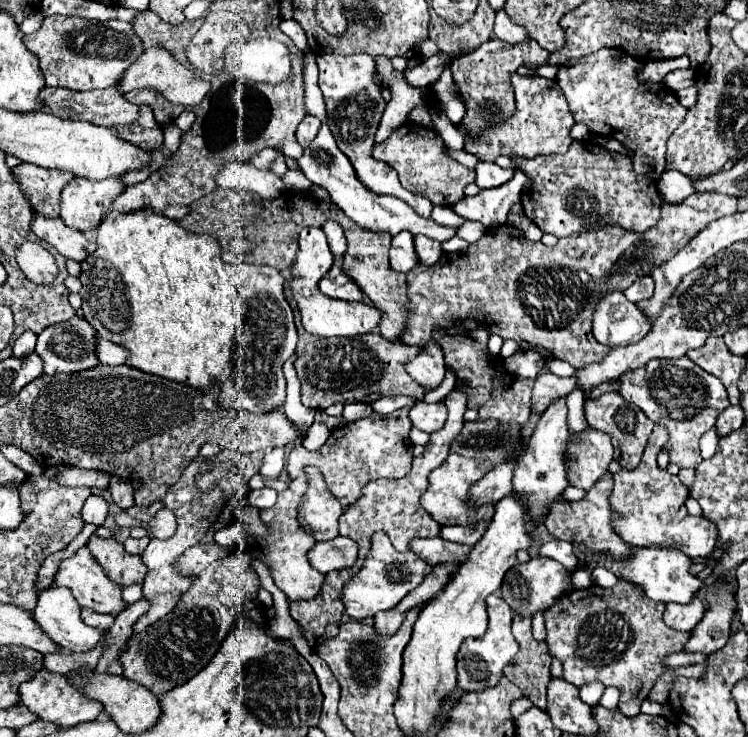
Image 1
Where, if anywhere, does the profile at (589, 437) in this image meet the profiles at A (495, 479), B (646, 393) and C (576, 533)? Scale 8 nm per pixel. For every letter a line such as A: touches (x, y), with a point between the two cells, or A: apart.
A: apart
B: apart
C: touches (597, 480)

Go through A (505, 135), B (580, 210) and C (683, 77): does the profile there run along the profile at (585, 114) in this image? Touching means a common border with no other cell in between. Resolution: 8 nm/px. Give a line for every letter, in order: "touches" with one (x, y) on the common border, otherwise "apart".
A: touches (565, 100)
B: touches (638, 172)
C: touches (669, 87)

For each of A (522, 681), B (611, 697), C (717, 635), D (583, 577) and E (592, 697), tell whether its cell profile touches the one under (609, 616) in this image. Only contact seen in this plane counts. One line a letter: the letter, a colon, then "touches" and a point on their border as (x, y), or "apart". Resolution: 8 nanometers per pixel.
A: touches (548, 650)
B: touches (618, 693)
C: touches (687, 640)
D: touches (582, 588)
E: touches (594, 681)

